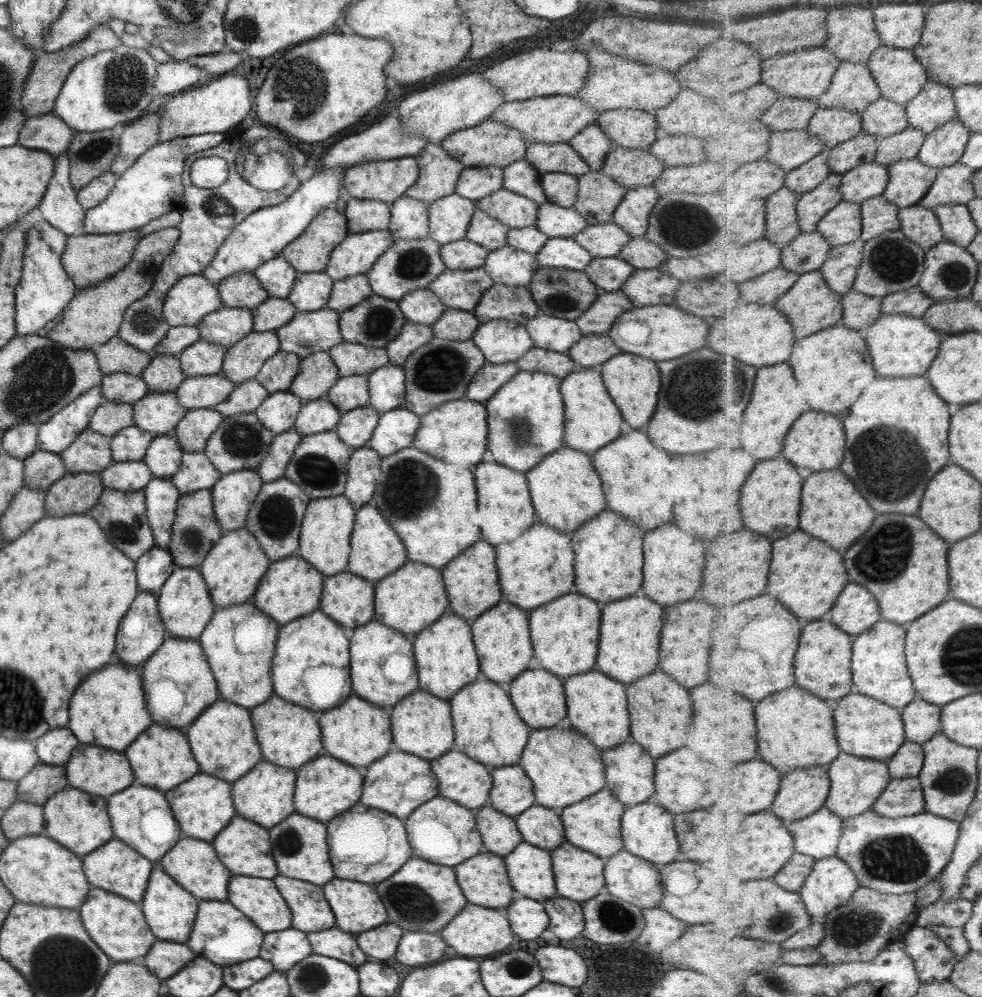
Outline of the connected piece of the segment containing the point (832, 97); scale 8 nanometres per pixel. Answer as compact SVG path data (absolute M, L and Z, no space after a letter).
M843 61L832 78L828 92L817 101L825 108L862 112L881 97L880 86L873 78L869 64Z

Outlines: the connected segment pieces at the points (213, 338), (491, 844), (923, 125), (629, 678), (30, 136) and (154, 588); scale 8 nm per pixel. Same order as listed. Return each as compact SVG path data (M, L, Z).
M224 305L206 314L196 327L201 340L218 344L225 349L253 331L249 309L229 308Z
M487 804L474 811L474 819L484 851L504 857L522 841L514 819Z
M929 80L924 89L907 104L908 121L912 128L923 130L927 135L940 128L949 121L957 118L956 97L954 87L945 83Z
M625 598L611 602L601 610L599 646L595 666L609 678L629 684L637 678L651 674L657 666L657 646L661 630L661 608L647 598Z
M52 113L27 117L20 128L16 144L31 150L41 150L56 158L68 149L75 132Z
M151 547L134 562L137 590L157 594L174 568L165 548Z

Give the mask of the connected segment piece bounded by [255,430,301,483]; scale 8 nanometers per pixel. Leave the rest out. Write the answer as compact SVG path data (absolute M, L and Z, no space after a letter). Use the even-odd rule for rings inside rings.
M293 430L277 434L272 438L265 459L255 470L263 483L273 482L284 476L285 467L293 455L301 436Z

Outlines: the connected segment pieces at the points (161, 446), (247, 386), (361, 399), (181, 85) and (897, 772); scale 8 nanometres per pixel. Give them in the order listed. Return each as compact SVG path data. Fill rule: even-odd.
M173 433L153 436L143 463L155 478L170 479L179 469L182 450Z
M254 379L235 384L224 402L212 410L219 412L221 417L239 414L252 414L268 396L267 391Z
M367 374L338 378L325 394L340 415L346 411L367 407L369 402Z
M168 61L159 64L154 80L155 94L177 94L195 86L199 82L199 70L196 66L187 64L186 61ZM173 62L173 64L171 64Z
M905 741L887 761L893 779L918 777L924 768L924 747L921 743Z

